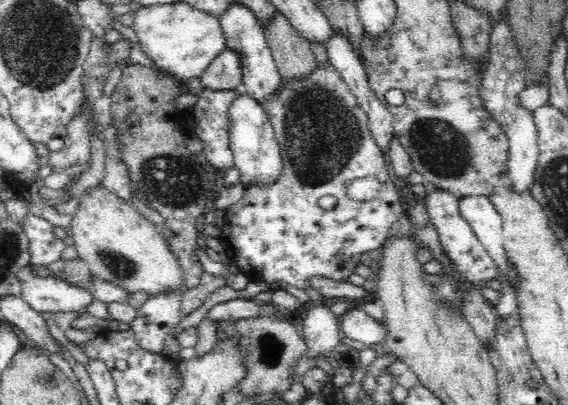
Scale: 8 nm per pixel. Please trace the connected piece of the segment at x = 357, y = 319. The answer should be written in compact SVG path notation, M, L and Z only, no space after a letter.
M349 310L339 318L341 335L351 340L374 345L388 336L384 321L373 321L363 310Z

